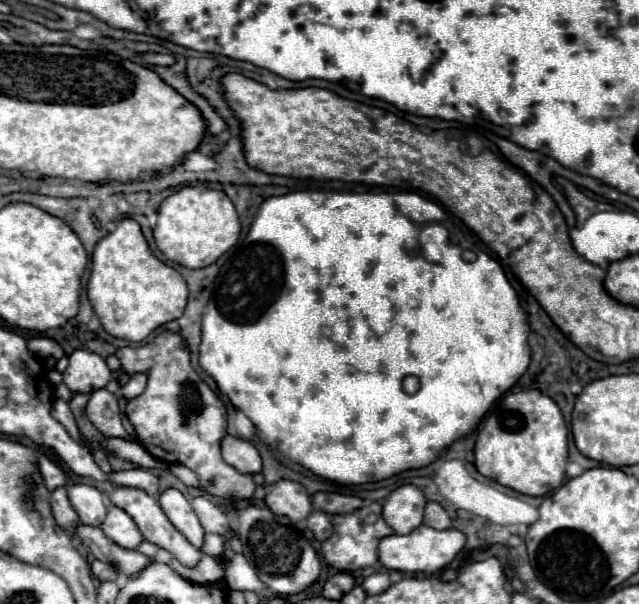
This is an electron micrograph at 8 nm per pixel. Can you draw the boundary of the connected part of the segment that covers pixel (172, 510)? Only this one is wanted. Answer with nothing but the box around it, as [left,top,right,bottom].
[160,489,204,547]

